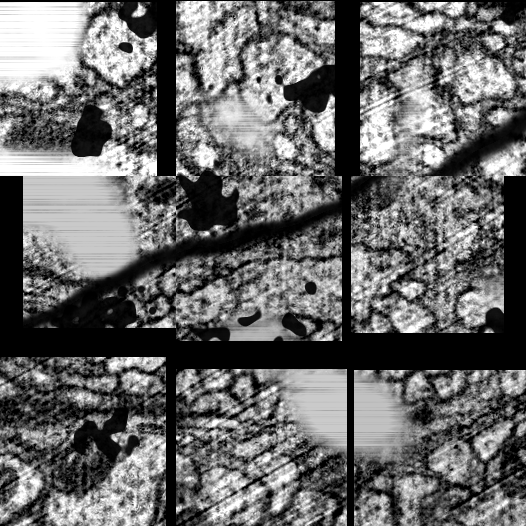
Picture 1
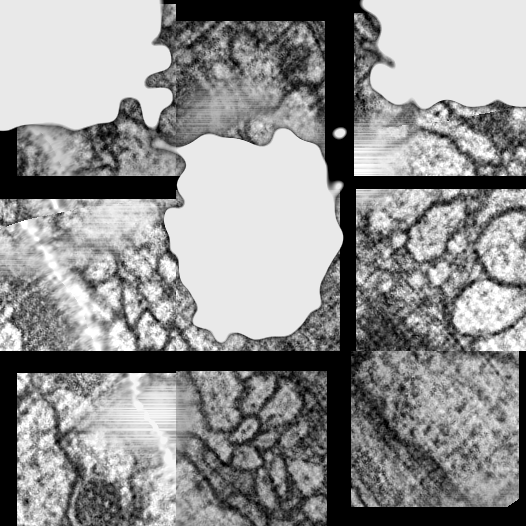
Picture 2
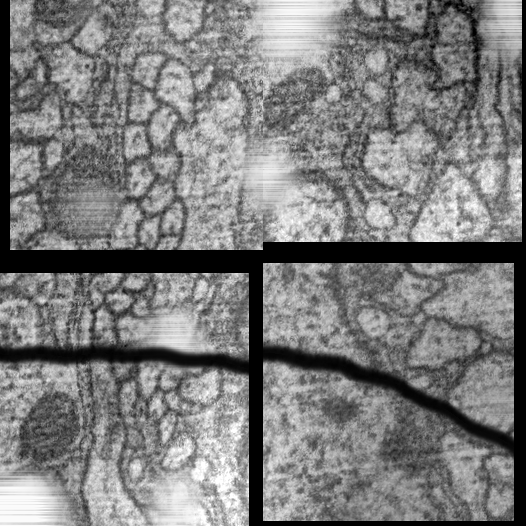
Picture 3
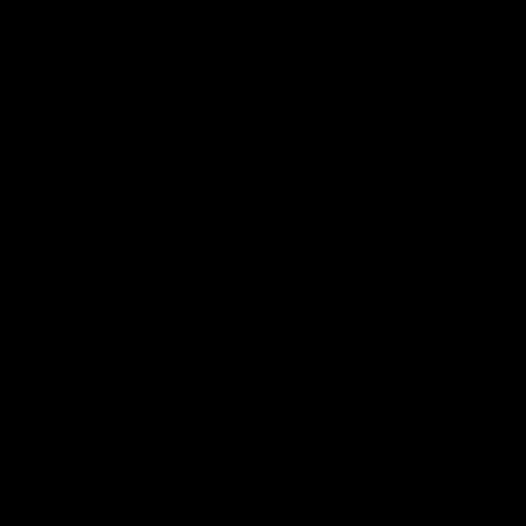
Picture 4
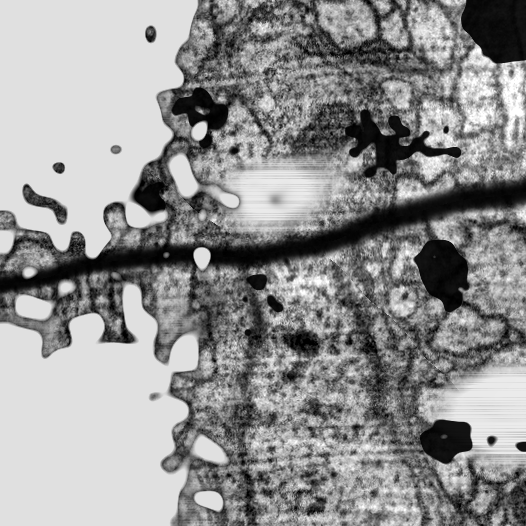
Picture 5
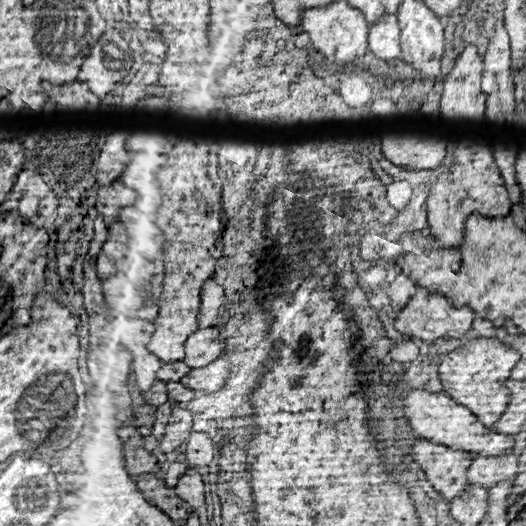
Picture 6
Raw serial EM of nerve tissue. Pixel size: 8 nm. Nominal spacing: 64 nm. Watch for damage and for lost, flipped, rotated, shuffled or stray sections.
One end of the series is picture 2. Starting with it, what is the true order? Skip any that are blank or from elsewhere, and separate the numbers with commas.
2, 6, 5, 3, 1

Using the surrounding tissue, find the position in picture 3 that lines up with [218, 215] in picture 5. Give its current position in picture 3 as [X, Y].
[201, 186]

